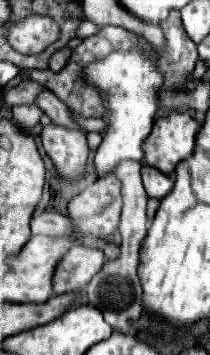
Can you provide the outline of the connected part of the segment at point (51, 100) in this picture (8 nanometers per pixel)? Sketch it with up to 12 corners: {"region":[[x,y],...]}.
{"region":[[42,89],[36,105],[58,125],[78,129],[68,107]]}

